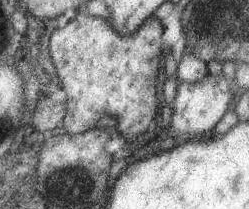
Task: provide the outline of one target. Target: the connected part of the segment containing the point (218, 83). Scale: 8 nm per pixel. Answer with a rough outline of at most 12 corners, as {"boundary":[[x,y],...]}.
{"boundary":[[222,73],[192,85],[178,80],[168,127],[195,138],[213,135],[232,109]]}

